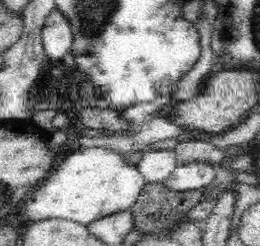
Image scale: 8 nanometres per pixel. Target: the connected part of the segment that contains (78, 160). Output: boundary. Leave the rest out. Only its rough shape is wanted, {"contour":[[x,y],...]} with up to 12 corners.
{"contour":[[110,150],[72,152],[26,199],[32,223],[88,226],[146,184]]}

